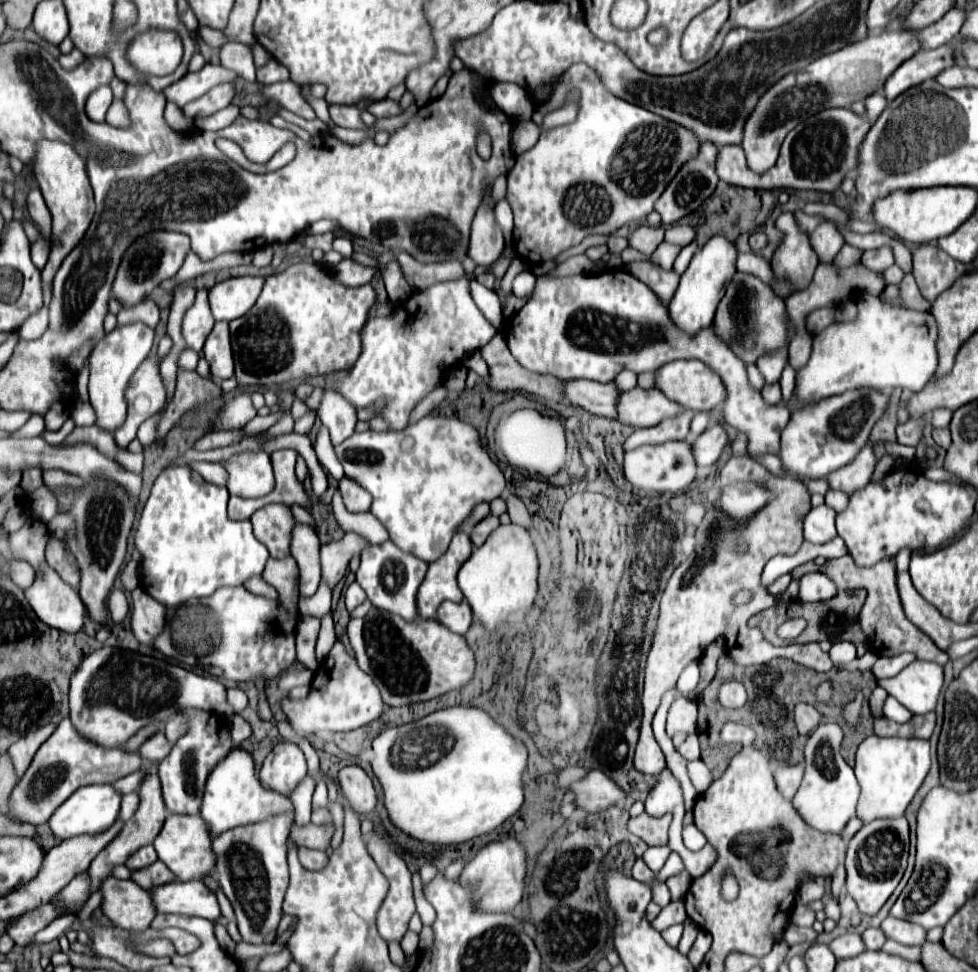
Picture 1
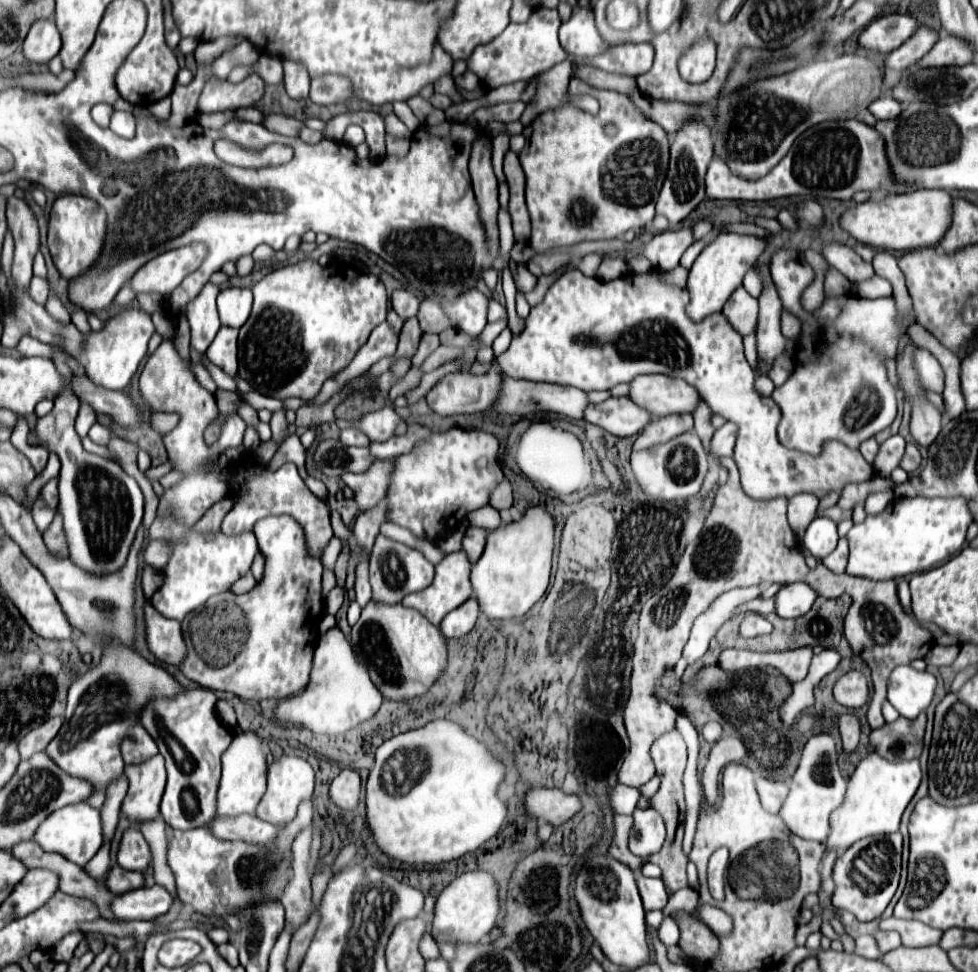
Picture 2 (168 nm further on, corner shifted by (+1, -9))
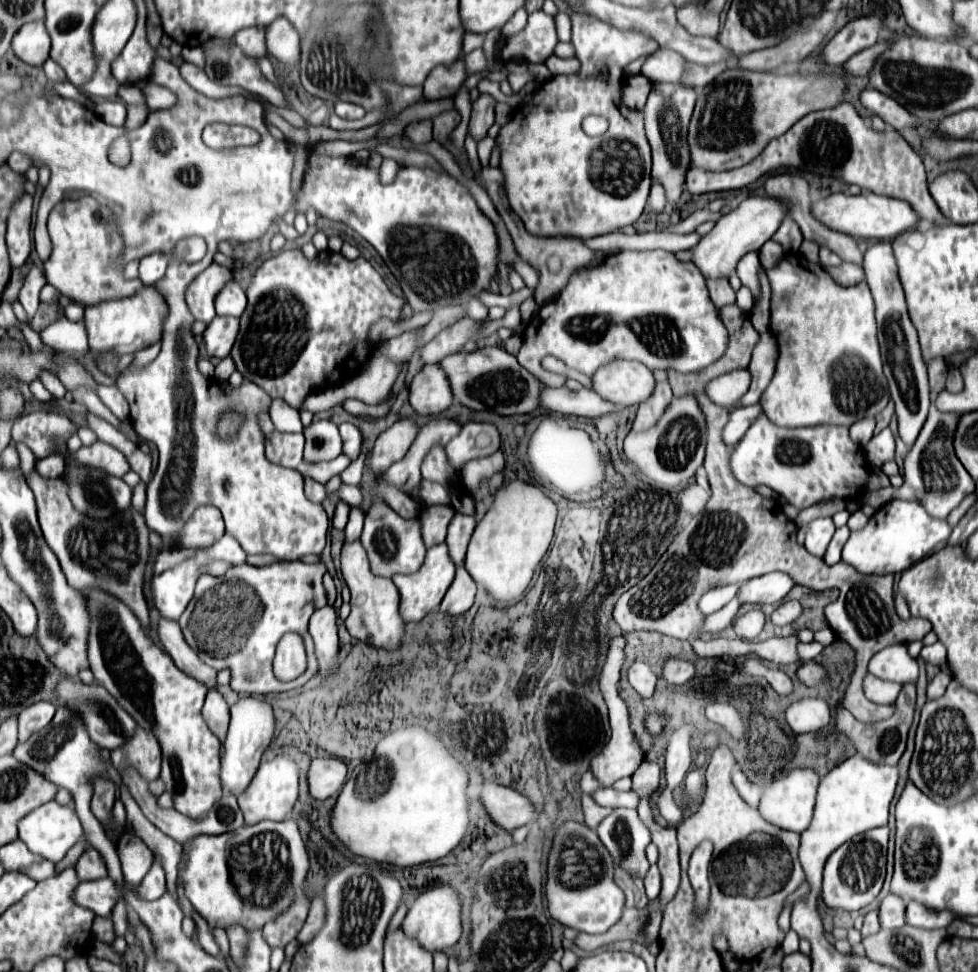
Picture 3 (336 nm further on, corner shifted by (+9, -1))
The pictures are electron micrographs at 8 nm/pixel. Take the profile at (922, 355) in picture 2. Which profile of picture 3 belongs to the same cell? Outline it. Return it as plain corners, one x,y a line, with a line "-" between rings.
933,359
929,363
929,385
933,393
945,389
945,377
947,377
947,365
943,363
943,359

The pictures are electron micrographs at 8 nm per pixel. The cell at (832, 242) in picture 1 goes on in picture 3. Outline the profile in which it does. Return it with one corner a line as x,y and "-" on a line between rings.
821,247
821,251
819,251
819,263
821,263
821,267
835,267
835,265
841,265
841,259
833,253
833,251
829,251
827,247

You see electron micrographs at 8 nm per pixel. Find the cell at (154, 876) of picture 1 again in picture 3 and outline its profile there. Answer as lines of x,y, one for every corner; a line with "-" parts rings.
87,847
83,851
79,861
75,863
75,871
77,871
77,879
81,879
81,881
93,881
93,879
107,877
103,857
93,847

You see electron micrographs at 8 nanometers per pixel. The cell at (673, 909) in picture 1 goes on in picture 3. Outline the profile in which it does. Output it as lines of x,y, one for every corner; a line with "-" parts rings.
619,807
599,823
597,835
599,835
599,839
603,841
603,845
607,847
607,851
611,853
611,857
615,861
615,883
625,893
625,907
643,909
649,903
649,899
645,895
645,889
643,889
643,879
649,871
649,861
645,857
645,847
651,843
651,835
649,835
647,827
643,827
643,823
639,823
639,815
637,815
635,809
621,809

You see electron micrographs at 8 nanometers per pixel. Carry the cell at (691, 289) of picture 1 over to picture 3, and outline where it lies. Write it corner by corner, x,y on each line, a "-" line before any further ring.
753,195
739,203
737,209
723,215
709,235
705,235
693,249
693,263
705,277
729,277
735,273
737,259
749,251
759,251
765,241
773,237
781,221
787,217
787,203
767,195

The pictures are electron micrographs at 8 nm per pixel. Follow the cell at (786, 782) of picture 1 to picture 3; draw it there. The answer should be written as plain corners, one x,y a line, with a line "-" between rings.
739,769
733,773
733,785
735,785
735,789
739,791
739,795
741,795
741,799
747,803
747,805
751,805
751,807
757,807
759,805
759,799
761,799
761,793
763,793
763,789
759,787
759,785
753,785

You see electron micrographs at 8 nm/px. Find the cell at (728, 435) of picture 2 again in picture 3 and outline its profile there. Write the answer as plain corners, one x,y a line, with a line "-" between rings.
751,405
751,407
739,407
735,411
731,411
729,423
723,429
723,441
727,445
735,445
743,439
743,435
747,433
747,429
751,427
751,423
763,413
761,405

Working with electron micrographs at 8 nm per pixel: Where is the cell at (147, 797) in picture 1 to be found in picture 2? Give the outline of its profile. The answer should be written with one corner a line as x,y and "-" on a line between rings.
155,755
147,763
127,765
125,775
129,779
129,793
121,807
123,815
135,827
141,821
157,819
167,779
163,755

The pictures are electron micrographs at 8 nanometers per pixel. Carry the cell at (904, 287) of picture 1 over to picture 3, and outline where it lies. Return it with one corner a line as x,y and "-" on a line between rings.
799,254
786,255
777,267
766,271
769,281
771,281
771,289
773,289
773,297
771,297
771,325
769,331
777,337
777,345
779,345
779,359
777,359
777,367
773,373
773,379
769,383
769,387
765,389
765,393
761,395
761,407
765,411
765,415
769,417
771,423
779,425
779,427
809,427
809,425
853,425
855,421
861,421
863,417
875,417
877,413
881,413
885,409
885,405
889,403
891,395
889,395
889,383
887,377
883,375
883,363
881,363
881,355
879,355
879,345
877,345
877,325
875,325
875,305
873,305
873,297
871,291
867,287
865,281
853,285
853,287
841,287
837,285
829,273
825,273
819,267
819,277
809,269
809,263

